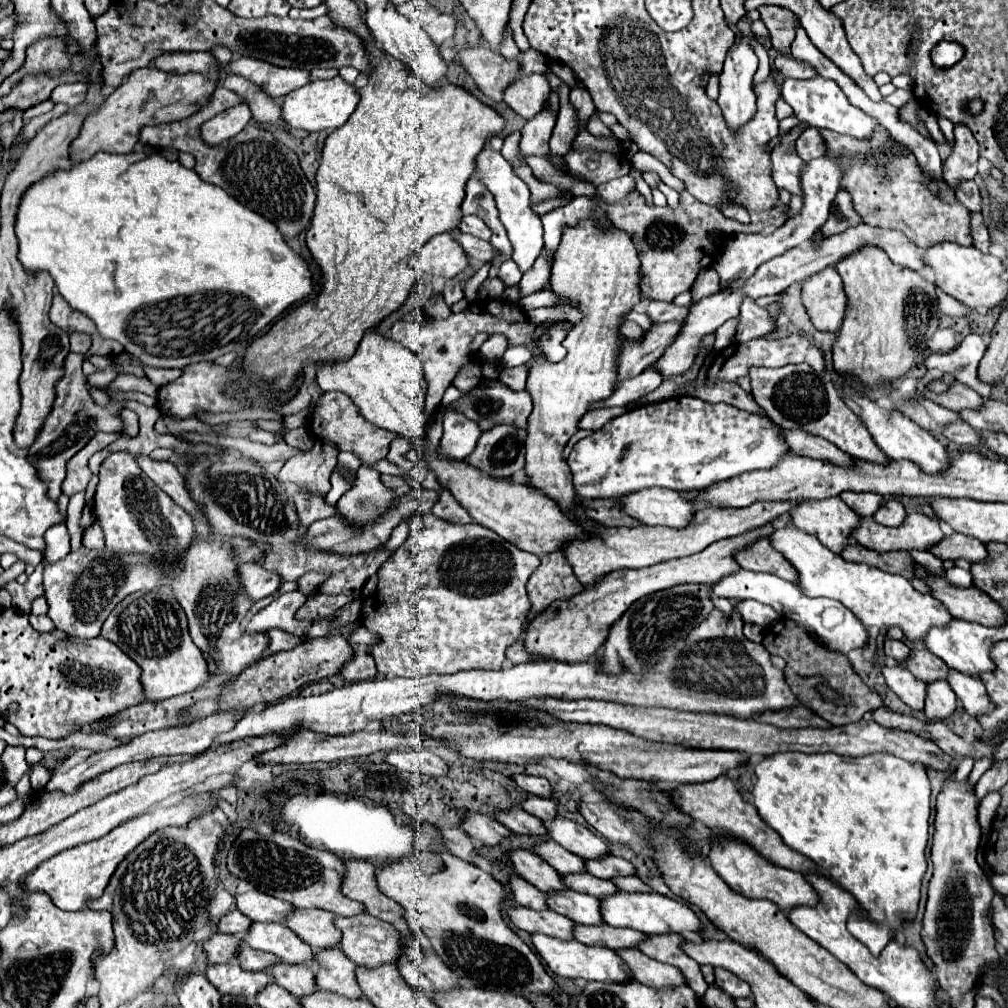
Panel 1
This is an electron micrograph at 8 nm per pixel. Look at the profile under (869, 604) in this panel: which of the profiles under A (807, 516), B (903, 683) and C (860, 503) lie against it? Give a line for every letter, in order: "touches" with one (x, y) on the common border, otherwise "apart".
A: touches (815, 537)
B: apart
C: apart

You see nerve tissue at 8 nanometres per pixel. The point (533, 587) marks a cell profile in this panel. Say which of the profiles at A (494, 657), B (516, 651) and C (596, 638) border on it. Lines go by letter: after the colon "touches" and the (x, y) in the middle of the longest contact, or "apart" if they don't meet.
A: touches (527, 591)
B: apart
C: touches (556, 600)

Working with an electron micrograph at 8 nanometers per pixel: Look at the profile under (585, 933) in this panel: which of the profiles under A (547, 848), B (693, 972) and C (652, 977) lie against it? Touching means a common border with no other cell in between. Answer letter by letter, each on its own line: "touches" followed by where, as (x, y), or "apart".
A: apart
B: touches (643, 941)
C: touches (627, 948)

